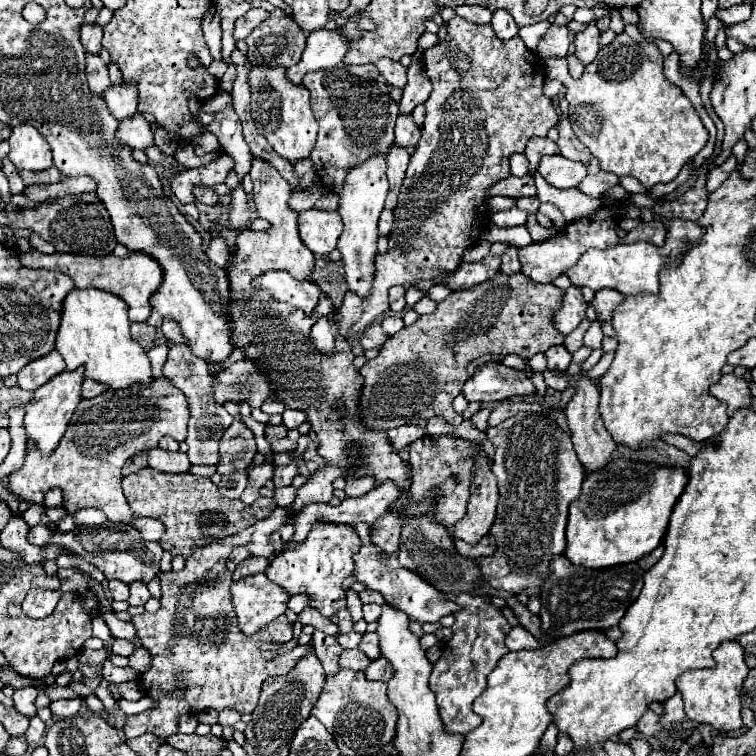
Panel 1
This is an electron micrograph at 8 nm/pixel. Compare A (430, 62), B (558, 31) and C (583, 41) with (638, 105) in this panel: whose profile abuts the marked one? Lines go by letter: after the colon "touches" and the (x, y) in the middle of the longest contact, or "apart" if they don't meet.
A: touches (544, 67)
B: touches (554, 56)
C: touches (594, 58)

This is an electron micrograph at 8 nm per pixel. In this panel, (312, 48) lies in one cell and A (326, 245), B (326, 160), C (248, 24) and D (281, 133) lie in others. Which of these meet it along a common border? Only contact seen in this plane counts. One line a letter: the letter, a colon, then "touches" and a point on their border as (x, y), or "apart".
A: apart
B: touches (320, 70)
C: apart
D: touches (290, 78)

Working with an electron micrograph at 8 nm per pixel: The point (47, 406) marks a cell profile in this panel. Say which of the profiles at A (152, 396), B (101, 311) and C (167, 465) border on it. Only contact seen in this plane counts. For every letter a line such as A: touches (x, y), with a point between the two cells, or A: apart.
A: touches (61, 437)
B: touches (76, 368)
C: apart

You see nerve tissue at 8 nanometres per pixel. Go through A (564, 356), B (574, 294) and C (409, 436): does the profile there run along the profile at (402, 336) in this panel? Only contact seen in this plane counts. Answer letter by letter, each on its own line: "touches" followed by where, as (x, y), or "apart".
A: touches (552, 346)
B: touches (556, 314)
C: touches (405, 424)

